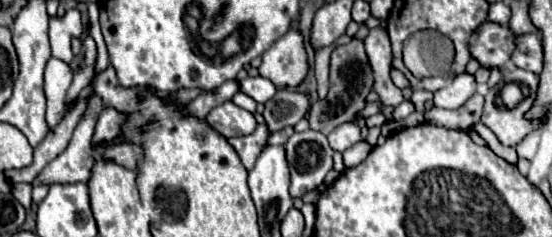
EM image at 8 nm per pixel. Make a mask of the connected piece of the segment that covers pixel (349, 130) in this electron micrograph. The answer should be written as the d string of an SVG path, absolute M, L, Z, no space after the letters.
M341 124L341 128L335 128L327 136L327 140L335 152L345 152L349 146L353 146L361 140L361 130L355 124Z

